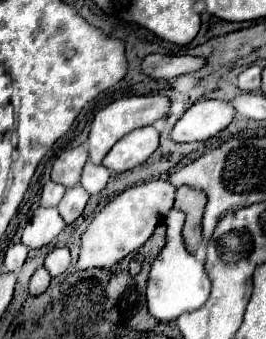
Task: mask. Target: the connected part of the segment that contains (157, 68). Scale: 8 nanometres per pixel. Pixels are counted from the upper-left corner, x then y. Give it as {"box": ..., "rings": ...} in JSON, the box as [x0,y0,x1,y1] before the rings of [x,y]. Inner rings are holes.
{"box":[141,55,203,79],"rings":[[[147,55],[141,63],[141,71],[153,79],[171,79],[203,67],[203,59],[189,55]]]}

